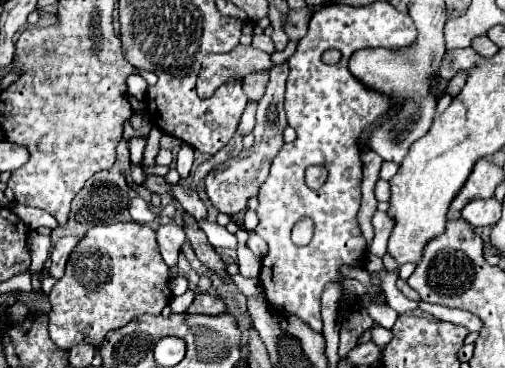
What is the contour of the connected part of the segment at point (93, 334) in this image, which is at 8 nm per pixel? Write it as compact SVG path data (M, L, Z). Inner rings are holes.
M118 222L88 230L72 252L66 274L48 294L52 304L48 314L50 338L62 348L72 348L80 340L100 346L110 330L128 324L132 318L160 314L172 300L168 272L152 228L138 222Z

